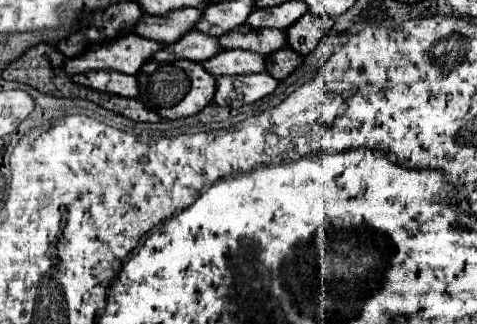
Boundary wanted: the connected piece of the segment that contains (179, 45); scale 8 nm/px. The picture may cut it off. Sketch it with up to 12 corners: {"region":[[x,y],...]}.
{"region":[[196,29],[184,39],[164,45],[152,59],[162,63],[214,57],[220,49],[216,37]]}

